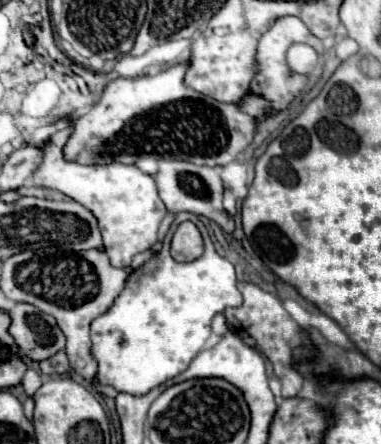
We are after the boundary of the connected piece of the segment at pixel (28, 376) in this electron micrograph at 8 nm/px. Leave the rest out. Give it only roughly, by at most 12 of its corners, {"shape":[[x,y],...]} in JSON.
{"shape":[[28,368],[21,383],[33,397],[42,385],[41,374]]}

